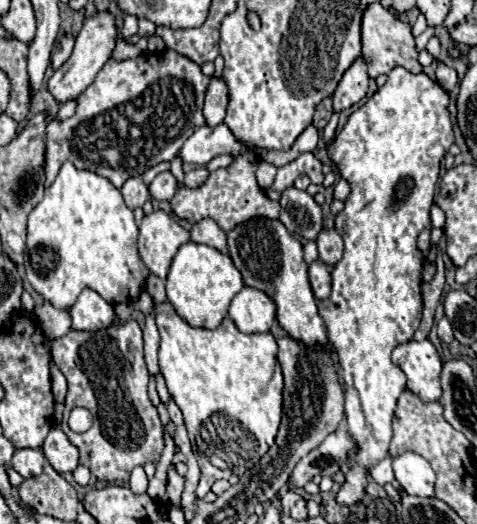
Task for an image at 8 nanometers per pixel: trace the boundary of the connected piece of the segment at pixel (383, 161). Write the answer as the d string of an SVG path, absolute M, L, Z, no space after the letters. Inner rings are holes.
M394 67L388 73L386 83L362 105L358 107L346 121L346 125L342 127L342 131L328 143L328 157L334 161L334 165L338 167L338 171L342 173L342 179L346 179L350 183L350 195L344 201L344 209L336 215L334 219L334 229L342 235L344 239L344 257L332 267L332 295L324 301L318 301L318 313L326 323L328 329L328 339L334 347L334 353L338 355L338 363L342 367L342 381L344 381L344 395L346 395L346 431L350 433L350 437L356 443L356 451L352 455L352 467L350 471L344 475L344 483L340 485L338 493L336 493L336 503L346 505L346 507L356 507L362 503L362 495L366 491L366 485L370 483L370 469L380 463L386 455L388 455L388 445L392 439L392 417L394 417L394 409L396 409L396 399L400 397L400 393L406 389L406 375L402 373L400 367L396 367L390 361L390 353L396 345L406 343L412 339L414 331L420 325L420 317L422 317L422 267L424 267L424 255L420 253L420 249L416 247L416 237L420 235L422 229L430 227L430 207L432 207L432 197L434 197L434 189L436 189L436 181L440 175L440 161L446 155L448 147L454 143L454 133L452 133L452 123L450 123L450 115L448 115L448 93L440 87L438 81L432 81L428 75L424 73L410 73L402 67Z

